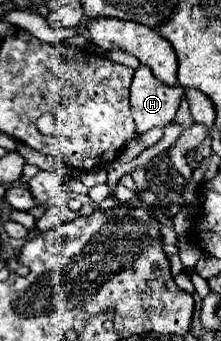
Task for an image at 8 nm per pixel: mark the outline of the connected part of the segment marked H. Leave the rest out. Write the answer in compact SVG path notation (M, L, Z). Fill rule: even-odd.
M140 65L130 87L130 105L136 131L144 133L148 129L166 127L172 123L182 95L184 87L160 83L148 67Z

